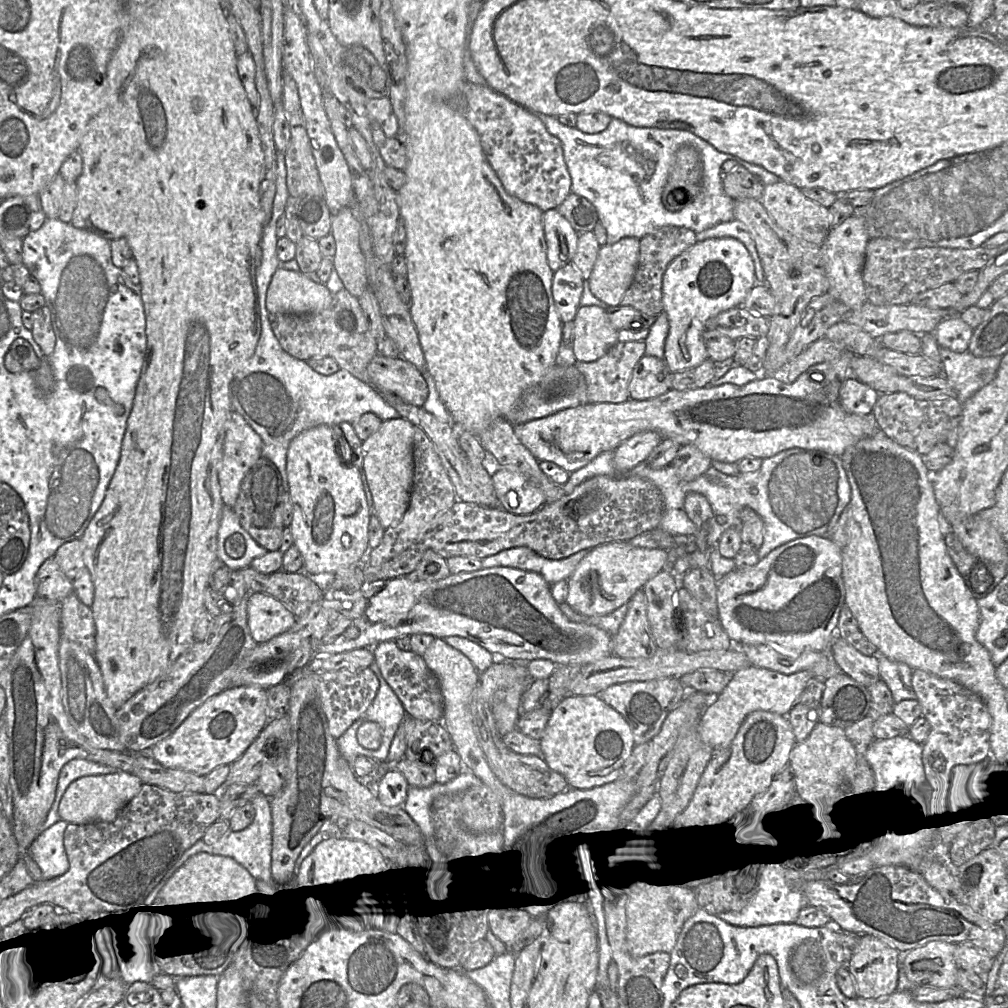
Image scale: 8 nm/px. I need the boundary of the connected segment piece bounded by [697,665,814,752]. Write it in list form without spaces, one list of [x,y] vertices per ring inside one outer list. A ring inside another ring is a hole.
[[[752,665],[733,673],[727,687],[719,696],[711,699],[699,719],[697,729],[702,742],[714,752],[729,747],[746,717],[755,711],[761,710],[787,716],[801,697],[808,682],[813,678],[813,674],[808,671],[784,675],[773,670]]]

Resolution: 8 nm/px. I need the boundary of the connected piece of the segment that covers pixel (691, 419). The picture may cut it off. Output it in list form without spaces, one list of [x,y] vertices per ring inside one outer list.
[[[843,350],[836,359],[811,366],[793,383],[786,383],[779,376],[760,376],[744,385],[727,383],[685,391],[671,389],[648,400],[628,399],[618,404],[582,404],[544,418],[513,425],[513,431],[520,443],[538,461],[553,462],[569,473],[586,466],[605,451],[614,451],[628,438],[645,431],[656,431],[663,439],[671,439],[680,446],[694,445],[711,460],[725,463],[738,463],[750,456],[765,459],[791,448],[821,450],[842,456],[848,447],[860,439],[874,435],[880,429],[872,414],[849,413],[841,405],[839,390],[844,380],[850,376],[853,355],[855,354]]]

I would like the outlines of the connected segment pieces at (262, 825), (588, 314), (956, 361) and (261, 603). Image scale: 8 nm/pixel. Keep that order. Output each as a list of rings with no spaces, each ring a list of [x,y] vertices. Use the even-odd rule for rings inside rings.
[[[259,793],[251,802],[255,810],[255,816],[252,823],[245,829],[237,832],[230,831],[223,836],[218,842],[212,845],[205,844],[202,840],[196,842],[187,849],[181,858],[174,864],[173,867],[165,874],[158,886],[152,891],[143,903],[148,910],[148,906],[155,896],[157,890],[163,885],[190,857],[197,853],[205,852],[212,855],[221,855],[233,858],[241,866],[243,866],[255,882],[261,881],[269,877],[271,870],[271,850],[272,850],[272,823],[271,823],[271,808],[270,799]]]
[[[580,306],[573,323],[571,347],[578,362],[596,361],[618,342],[618,331],[598,306]]]
[[[939,347],[939,353],[942,362],[942,375],[955,390],[956,399],[961,403],[964,403],[994,379],[1001,361],[999,356],[976,357],[968,350],[957,353],[947,348]]]
[[[249,592],[247,624],[257,643],[267,642],[290,630],[295,622],[295,615],[275,597],[262,592]]]

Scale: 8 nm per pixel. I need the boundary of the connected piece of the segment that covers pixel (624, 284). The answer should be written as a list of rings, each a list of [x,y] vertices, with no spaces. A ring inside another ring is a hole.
[[[624,237],[614,244],[600,247],[592,273],[588,279],[592,294],[609,307],[618,306],[633,282],[640,251],[640,239]]]

